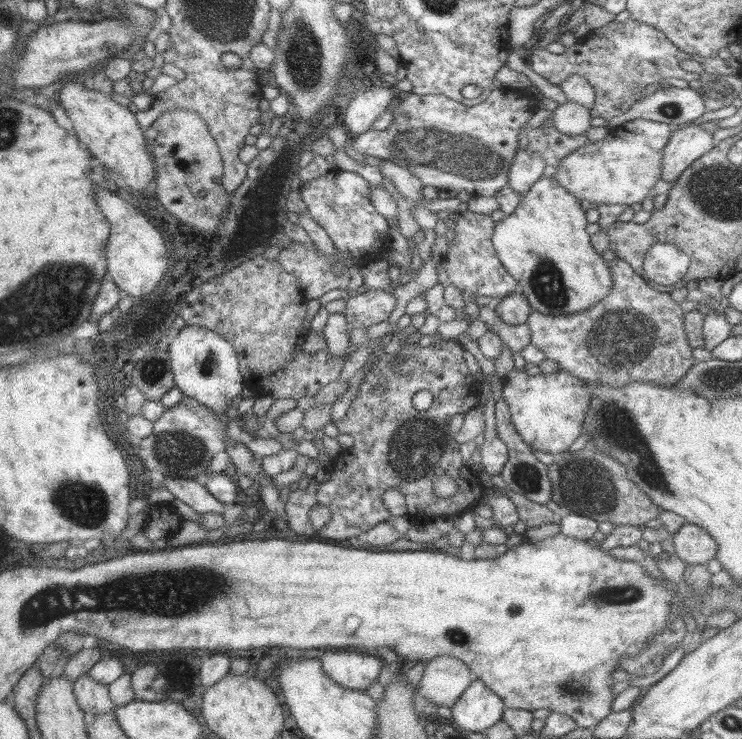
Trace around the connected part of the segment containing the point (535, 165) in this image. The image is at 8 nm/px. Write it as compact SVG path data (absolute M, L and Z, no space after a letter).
M517 149L512 159L507 186L521 196L546 174L544 159L534 151Z

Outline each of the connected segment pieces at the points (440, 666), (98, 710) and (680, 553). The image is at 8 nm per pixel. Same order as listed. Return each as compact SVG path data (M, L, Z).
M436 656L426 663L426 670L415 691L436 707L451 708L474 680L464 662L452 656Z
M88 675L80 676L73 682L73 694L88 716L110 713L116 708L109 698L107 686L99 684Z
M684 523L673 535L674 552L686 565L704 564L715 558L716 541L703 528Z

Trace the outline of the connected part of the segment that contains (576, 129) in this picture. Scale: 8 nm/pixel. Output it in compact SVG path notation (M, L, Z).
M568 102L558 105L551 114L554 128L568 136L580 136L590 128L591 109Z

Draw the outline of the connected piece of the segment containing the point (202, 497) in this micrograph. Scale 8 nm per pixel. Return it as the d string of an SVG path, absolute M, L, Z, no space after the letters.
M162 478L162 486L167 488L174 498L188 504L192 510L200 514L218 512L222 515L223 504L194 478Z

